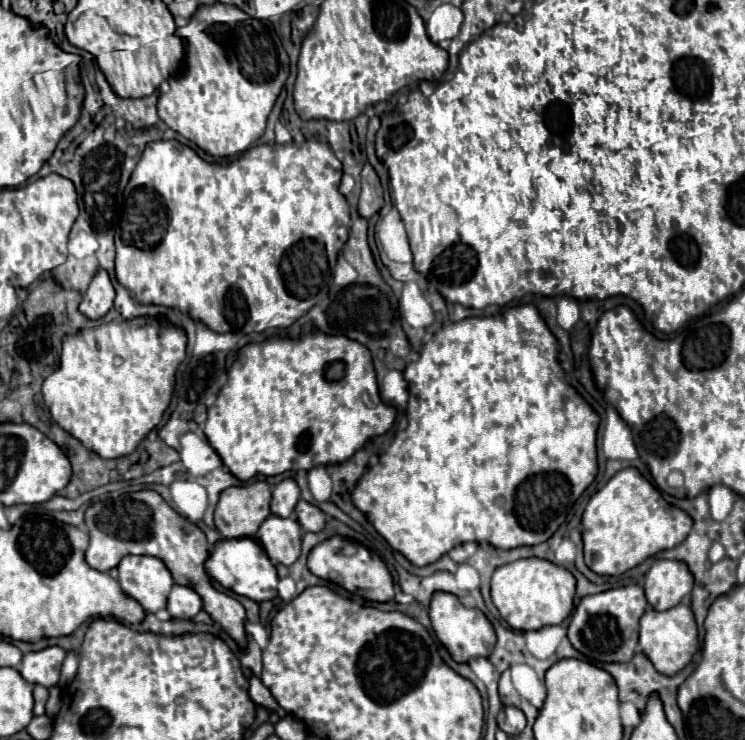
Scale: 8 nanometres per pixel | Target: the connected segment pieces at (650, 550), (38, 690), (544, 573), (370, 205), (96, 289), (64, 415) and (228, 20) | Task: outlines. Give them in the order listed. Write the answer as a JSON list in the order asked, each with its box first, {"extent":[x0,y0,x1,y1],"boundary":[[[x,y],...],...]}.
[{"extent":[582,467,692,575],"boundary":[[[634,467],[618,471],[586,505],[582,515],[584,561],[598,575],[622,575],[644,559],[682,543],[692,519],[664,501],[660,491]]]},{"extent":[34,687,48,715],"boundary":[[[34,687],[34,715],[46,713],[46,701],[48,701],[48,689],[46,687]]]},{"extent":[492,557,576,631],"boundary":[[[530,557],[530,559],[518,559],[512,563],[506,563],[498,567],[492,575],[492,603],[500,611],[502,619],[514,629],[514,631],[536,631],[548,625],[560,625],[568,619],[568,615],[574,609],[574,591],[576,591],[576,579],[570,571],[566,571],[560,565],[554,565],[546,559]]]},{"extent":[358,163,384,219],"boundary":[[[366,163],[362,169],[362,193],[360,193],[358,213],[368,219],[374,213],[378,213],[382,209],[382,205],[384,205],[384,199],[382,199],[380,179],[376,177],[374,169]]]},{"extent":[78,271,114,319],"boundary":[[[98,271],[84,293],[84,301],[80,303],[78,311],[88,319],[102,319],[114,303],[114,287],[106,271]]]},{"extent":[42,319,186,459],"boundary":[[[140,319],[140,323],[128,323],[128,321],[120,321],[120,323],[102,323],[90,329],[84,329],[76,335],[66,335],[62,341],[62,363],[60,369],[56,369],[50,377],[44,379],[42,383],[42,397],[44,403],[52,415],[52,419],[66,431],[70,433],[74,439],[78,439],[88,451],[104,457],[104,459],[118,459],[118,457],[126,457],[130,453],[136,451],[136,447],[140,445],[140,441],[162,421],[162,415],[166,411],[166,407],[172,401],[172,391],[174,391],[174,377],[176,377],[176,369],[178,365],[184,361],[186,357],[186,335],[182,329],[178,327],[170,327],[164,321],[154,321],[154,319]]]},{"extent":[160,3,288,157],"boundary":[[[224,3],[200,7],[190,17],[188,25],[180,27],[176,35],[186,41],[186,69],[178,75],[172,75],[168,81],[170,91],[160,95],[160,119],[212,157],[232,157],[246,151],[264,135],[266,119],[288,79],[288,55],[280,43],[280,37],[268,21],[254,19],[242,9]]]}]

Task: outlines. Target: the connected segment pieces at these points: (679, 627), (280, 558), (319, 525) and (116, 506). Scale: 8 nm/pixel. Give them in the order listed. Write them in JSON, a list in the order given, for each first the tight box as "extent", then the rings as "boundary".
[{"extent":[640,605,698,677],"boundary":[[[676,605],[668,611],[658,613],[648,607],[640,619],[640,647],[658,673],[672,677],[682,671],[692,661],[692,653],[698,649],[698,631],[692,609],[688,605]]]},{"extent":[256,515,302,565],"boundary":[[[270,515],[258,529],[256,541],[264,547],[266,555],[274,565],[292,565],[300,557],[302,529],[296,519],[280,519]]]},{"extent":[296,499,324,533],"boundary":[[[300,499],[300,503],[296,505],[296,519],[304,531],[318,533],[324,529],[324,513],[316,505],[306,503],[304,499]]]},{"extent":[86,491,246,651],"boundary":[[[156,491],[128,493],[118,499],[94,503],[86,509],[86,527],[90,531],[90,547],[86,551],[86,563],[98,571],[110,571],[118,567],[126,555],[150,555],[164,561],[174,577],[174,583],[194,589],[204,603],[204,611],[220,623],[220,627],[236,641],[240,651],[246,651],[246,609],[230,595],[214,589],[204,569],[210,557],[208,541],[202,529],[188,519],[180,517]]]}]

